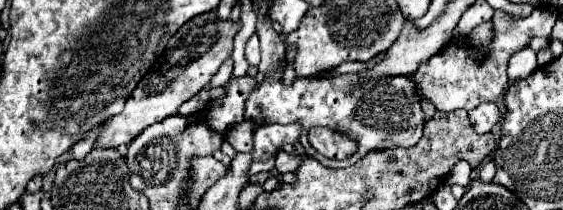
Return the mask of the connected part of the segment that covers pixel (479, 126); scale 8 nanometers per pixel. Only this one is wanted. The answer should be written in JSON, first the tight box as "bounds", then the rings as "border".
{"bounds":[469,101,501,133],"border":[[[491,101],[477,105],[475,109],[469,111],[469,121],[477,133],[491,131],[499,123],[499,119],[501,119],[501,111],[497,103],[491,103]]]}

